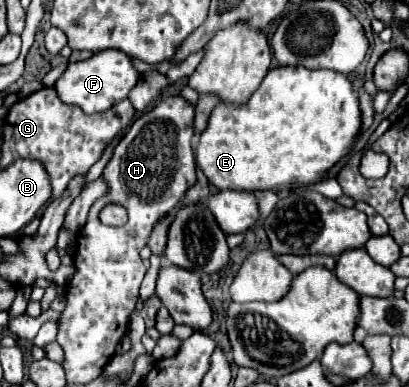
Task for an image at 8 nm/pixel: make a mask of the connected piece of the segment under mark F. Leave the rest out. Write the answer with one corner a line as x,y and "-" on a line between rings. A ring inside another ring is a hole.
104,49
100,53
94,53
86,61
70,63
54,87
64,103
78,105
84,113
100,113
126,99
130,89
138,83
138,79
140,73
134,69
130,55
118,49

